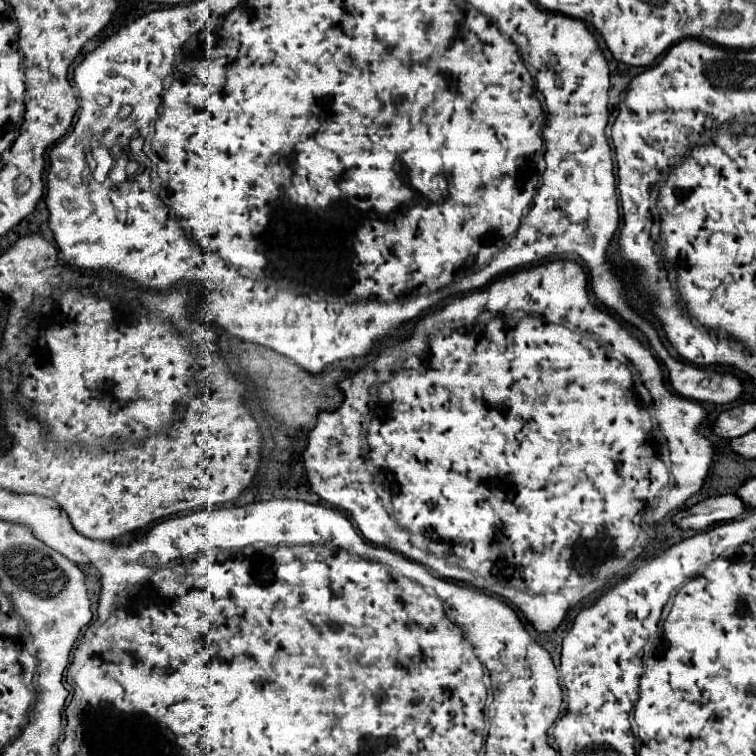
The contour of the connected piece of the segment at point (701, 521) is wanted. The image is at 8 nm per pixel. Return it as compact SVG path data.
M719 495L719 497L709 497L697 505L693 505L691 509L679 511L673 521L675 525L679 525L681 529L707 529L715 523L721 521L731 521L741 517L743 513L747 513L749 507L735 495Z

